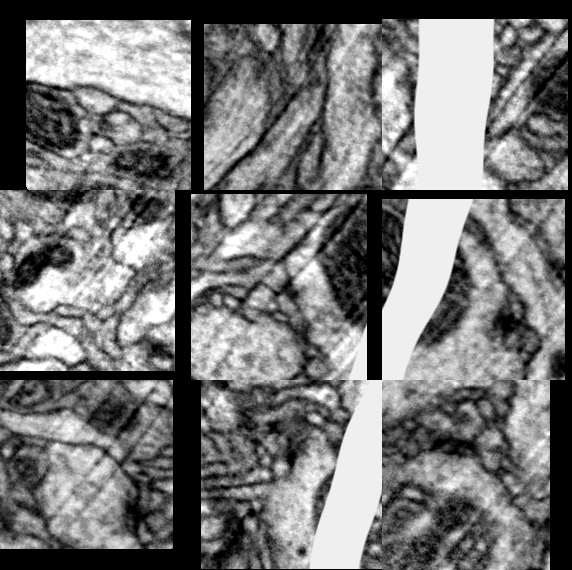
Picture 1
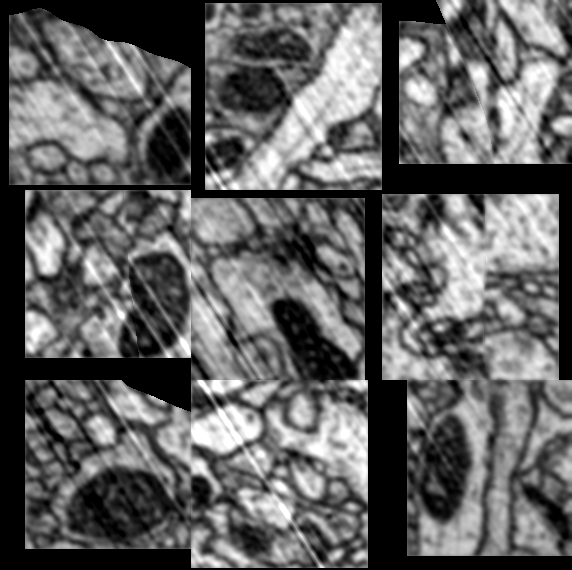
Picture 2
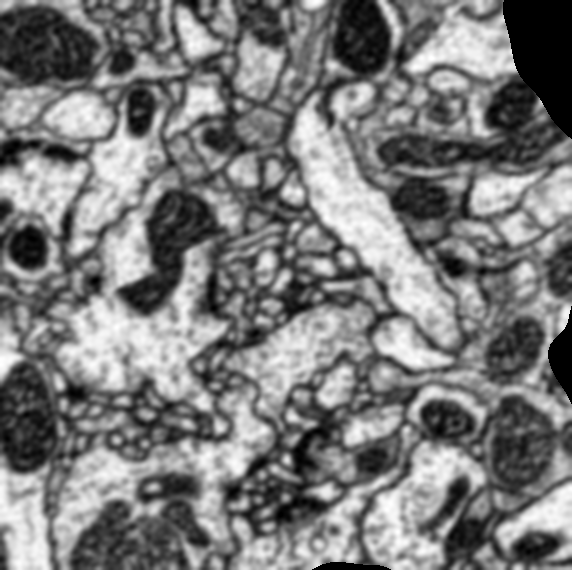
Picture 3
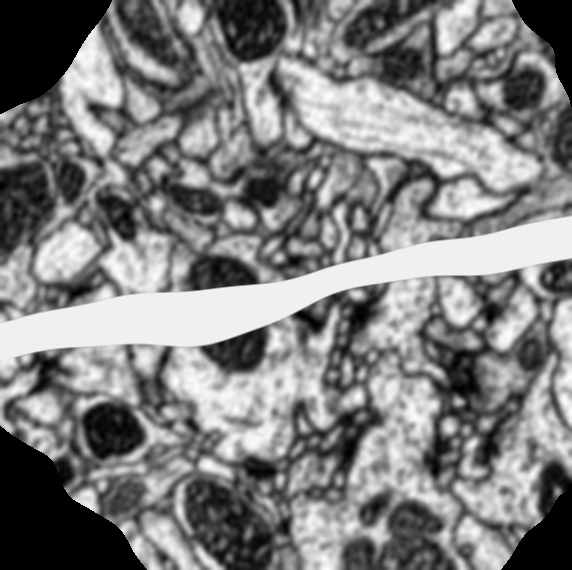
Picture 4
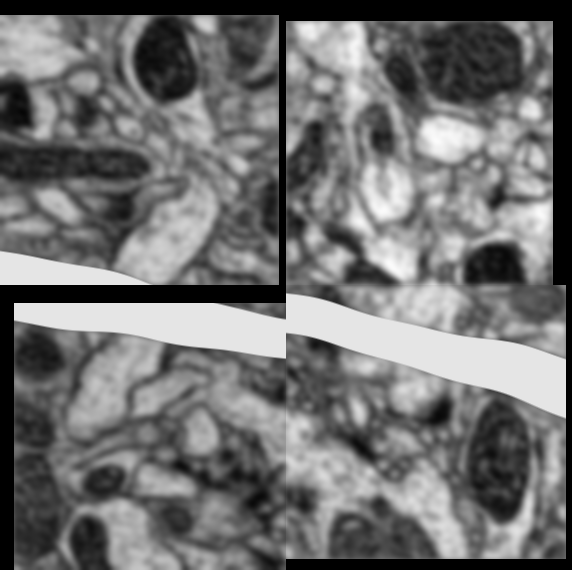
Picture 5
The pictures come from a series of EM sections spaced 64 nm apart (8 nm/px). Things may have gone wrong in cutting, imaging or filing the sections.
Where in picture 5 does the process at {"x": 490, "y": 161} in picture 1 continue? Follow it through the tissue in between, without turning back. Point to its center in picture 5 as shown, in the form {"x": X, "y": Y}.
{"x": 447, "y": 140}

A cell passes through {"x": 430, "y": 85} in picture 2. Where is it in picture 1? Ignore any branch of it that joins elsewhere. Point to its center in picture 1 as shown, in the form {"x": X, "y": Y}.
{"x": 271, "y": 38}

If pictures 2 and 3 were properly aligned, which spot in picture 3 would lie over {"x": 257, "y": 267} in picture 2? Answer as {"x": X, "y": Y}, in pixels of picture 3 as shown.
{"x": 40, "y": 160}

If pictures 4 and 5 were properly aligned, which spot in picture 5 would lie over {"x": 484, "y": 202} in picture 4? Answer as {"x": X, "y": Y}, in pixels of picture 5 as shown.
{"x": 137, "y": 413}

